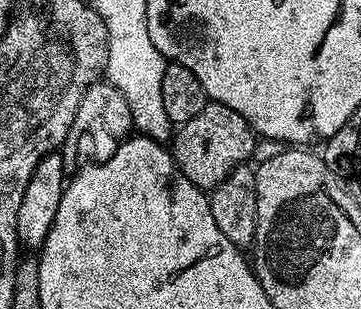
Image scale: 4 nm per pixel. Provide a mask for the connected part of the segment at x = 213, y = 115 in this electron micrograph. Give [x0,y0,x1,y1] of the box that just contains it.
[171,101,258,191]

